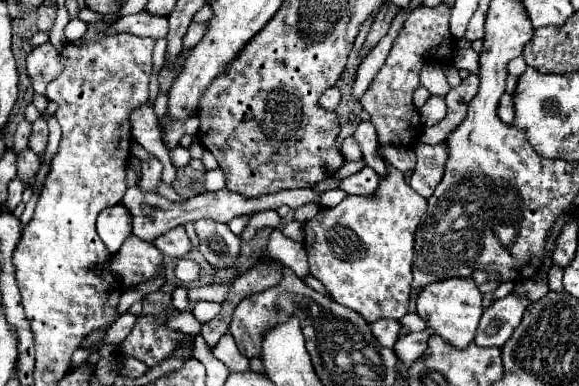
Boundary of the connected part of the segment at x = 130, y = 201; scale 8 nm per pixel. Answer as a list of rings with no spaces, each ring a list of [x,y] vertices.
[[[131,186],[125,192],[125,198],[123,198],[123,204],[127,208],[131,208],[131,212],[133,212],[133,234],[139,236],[143,242],[149,242],[149,244],[153,244],[157,236],[175,228],[177,224],[195,222],[199,218],[229,222],[235,216],[255,214],[255,212],[263,212],[263,210],[277,210],[281,204],[287,204],[289,208],[295,210],[295,208],[299,208],[303,204],[309,204],[309,202],[319,202],[319,194],[315,194],[311,188],[283,190],[279,194],[269,194],[269,196],[263,196],[263,198],[243,198],[241,194],[235,194],[227,188],[223,188],[223,190],[217,190],[217,192],[201,192],[197,196],[187,198],[185,202],[169,202],[167,198],[163,198],[159,194],[139,194],[139,186]]]

